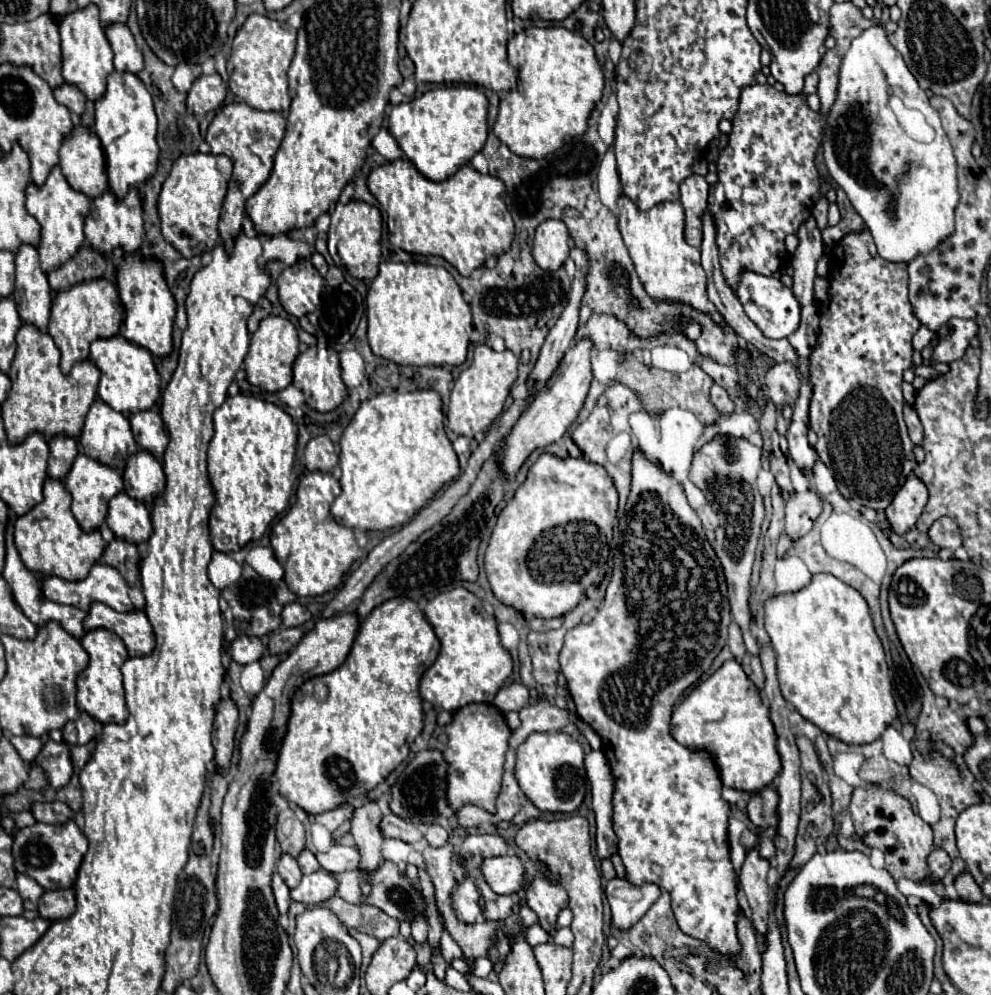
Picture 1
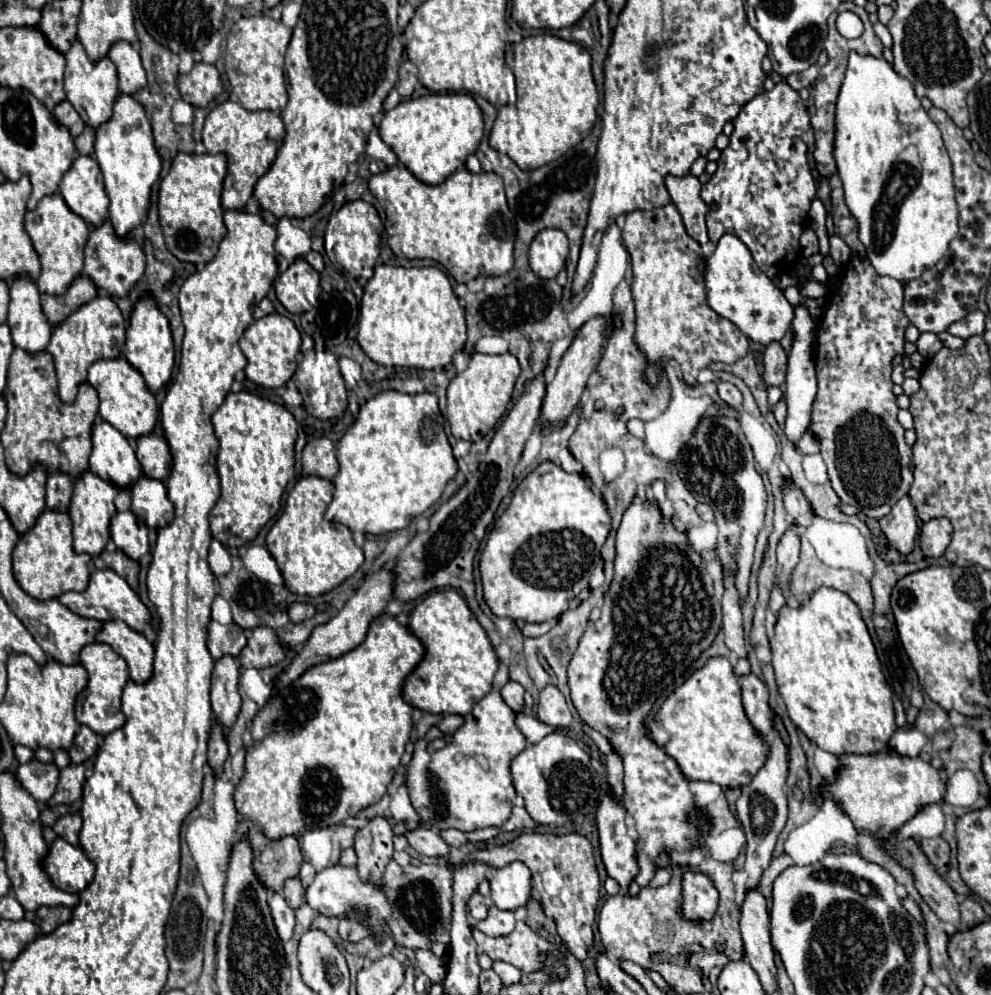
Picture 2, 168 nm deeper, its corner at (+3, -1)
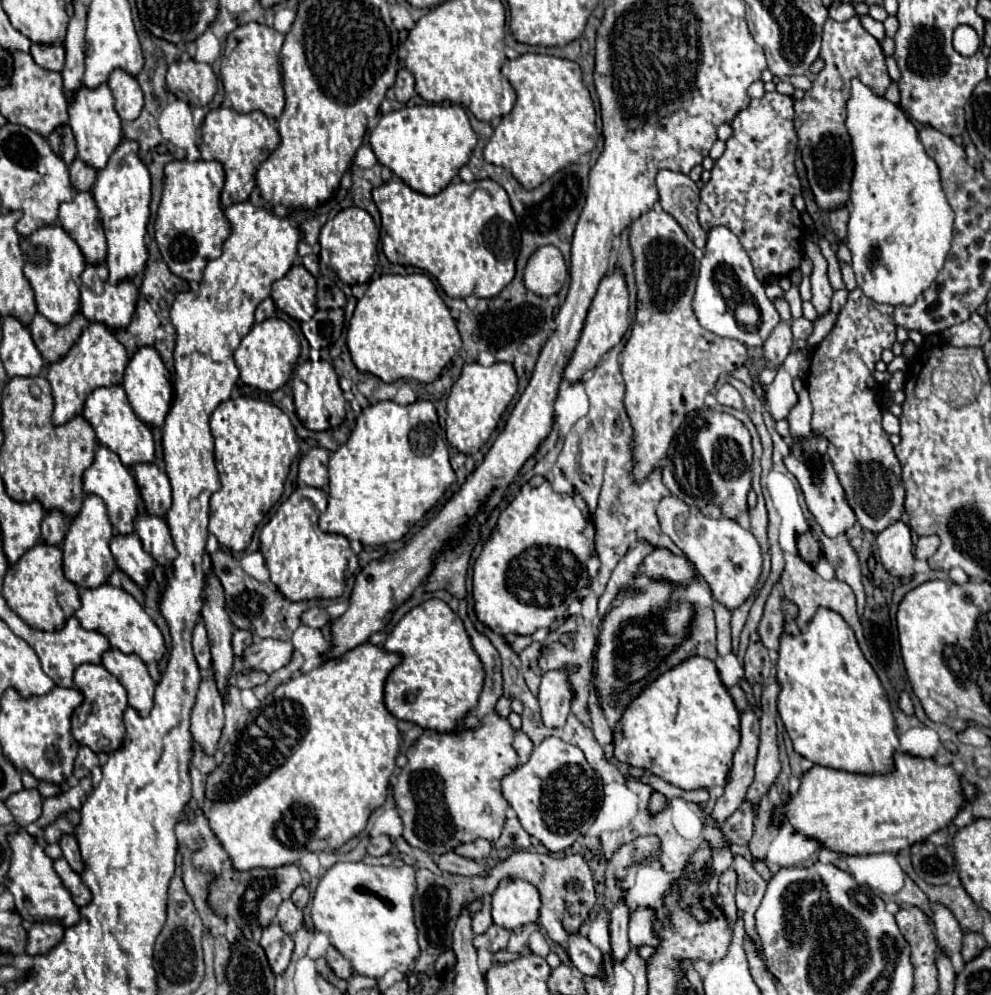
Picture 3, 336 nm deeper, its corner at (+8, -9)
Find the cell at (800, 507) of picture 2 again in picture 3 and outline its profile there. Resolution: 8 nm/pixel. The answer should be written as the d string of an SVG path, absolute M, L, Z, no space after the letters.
M811 532L807 534L801 534L799 540L797 540L797 546L799 546L799 556L803 556L803 560L807 560L807 564L815 564L815 560L819 558L819 544L817 540L813 538Z

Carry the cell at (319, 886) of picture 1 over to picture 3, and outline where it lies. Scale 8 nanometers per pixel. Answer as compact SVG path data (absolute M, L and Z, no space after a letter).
M339 862L335 866L331 866L327 870L327 874L321 878L317 890L315 890L315 896L313 896L313 904L311 904L311 918L313 918L313 924L315 924L315 930L317 932L323 932L329 936L331 944L341 952L343 958L347 958L351 962L351 968L353 972L357 974L363 974L363 976L369 976L369 978L383 978L383 974L387 972L387 968L397 968L401 974L407 974L411 972L411 966L413 962L419 958L419 944L417 944L417 926L415 926L415 910L413 910L413 896L415 896L415 868L413 866L407 866L403 864L401 868L397 866L373 866L373 864L365 864L365 862L353 862L353 864L347 864L347 862Z

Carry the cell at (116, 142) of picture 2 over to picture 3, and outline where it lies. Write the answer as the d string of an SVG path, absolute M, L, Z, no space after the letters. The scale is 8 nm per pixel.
M123 140L119 148L109 158L107 166L97 172L97 182L93 186L93 198L99 208L103 230L107 236L107 270L109 282L117 284L121 280L135 280L145 272L147 264L147 220L151 202L151 178L145 164L137 156L137 142Z

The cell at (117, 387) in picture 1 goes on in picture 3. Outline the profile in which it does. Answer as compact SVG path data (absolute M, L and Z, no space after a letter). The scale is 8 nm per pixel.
M121 386L93 390L85 402L83 418L95 430L99 444L113 450L125 468L133 468L135 464L141 464L141 462L151 464L155 460L155 442L153 442L151 428L137 418L137 414L133 412L133 408L127 400L127 394Z

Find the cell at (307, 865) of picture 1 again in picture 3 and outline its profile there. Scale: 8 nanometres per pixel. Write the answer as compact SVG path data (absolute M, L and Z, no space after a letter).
M305 886L295 888L295 892L293 892L291 900L293 900L293 904L295 904L297 908L301 908L301 910L303 910L303 908L307 906L307 902L309 902L309 890L307 890Z

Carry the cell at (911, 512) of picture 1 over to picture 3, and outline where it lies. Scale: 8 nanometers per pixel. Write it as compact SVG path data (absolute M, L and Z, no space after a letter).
M903 522L891 524L887 530L877 534L877 548L883 568L895 578L913 576L913 542L911 532Z

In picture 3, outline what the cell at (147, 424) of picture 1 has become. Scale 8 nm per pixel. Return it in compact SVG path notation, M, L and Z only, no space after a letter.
M137 464L133 472L145 510L151 512L151 516L165 518L167 510L171 508L171 484L167 474L153 464Z

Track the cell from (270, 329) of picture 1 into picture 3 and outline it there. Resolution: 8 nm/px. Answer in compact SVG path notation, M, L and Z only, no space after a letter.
M267 318L259 324L253 324L249 334L241 340L239 348L235 350L235 364L245 384L265 392L275 392L291 378L299 354L301 344L295 330L281 318Z

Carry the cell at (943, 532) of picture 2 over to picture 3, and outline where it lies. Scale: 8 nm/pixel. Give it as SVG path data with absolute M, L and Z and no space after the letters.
M921 536L915 544L915 558L919 560L927 560L931 554L935 554L939 546L939 538L937 536Z

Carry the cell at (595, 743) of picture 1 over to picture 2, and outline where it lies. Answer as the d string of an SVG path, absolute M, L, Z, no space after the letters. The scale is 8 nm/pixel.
M516 714L516 726L520 728L520 732L526 736L528 742L540 742L544 736L552 734L552 732L562 732L566 734L568 730L566 728L557 728L554 726L548 726L548 724L542 724L538 722L536 718L532 716L526 716L526 714Z

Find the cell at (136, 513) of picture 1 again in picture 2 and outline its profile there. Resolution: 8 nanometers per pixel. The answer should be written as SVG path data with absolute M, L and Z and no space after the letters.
M132 510L116 512L112 516L110 536L116 548L134 560L150 552L150 530Z

